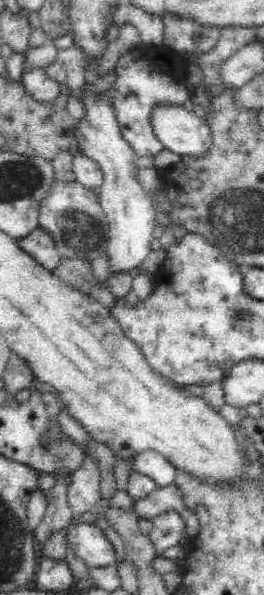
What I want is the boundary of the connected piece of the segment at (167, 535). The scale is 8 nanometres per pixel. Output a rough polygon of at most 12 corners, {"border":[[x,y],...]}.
{"border":[[175,510],[155,516],[148,536],[161,557],[180,544],[186,524]]}

